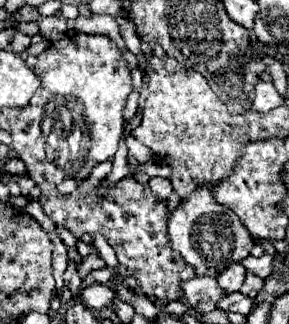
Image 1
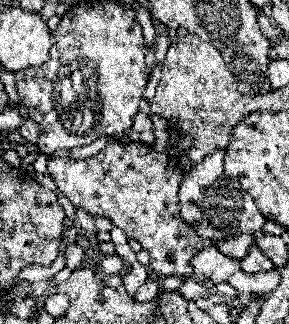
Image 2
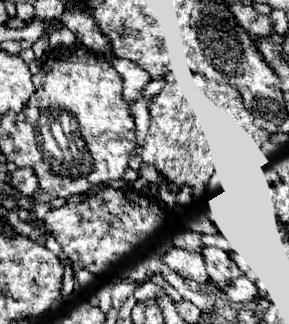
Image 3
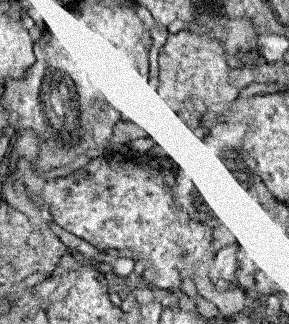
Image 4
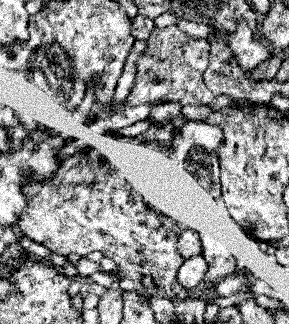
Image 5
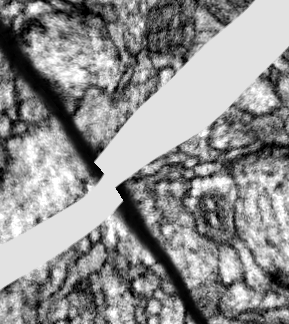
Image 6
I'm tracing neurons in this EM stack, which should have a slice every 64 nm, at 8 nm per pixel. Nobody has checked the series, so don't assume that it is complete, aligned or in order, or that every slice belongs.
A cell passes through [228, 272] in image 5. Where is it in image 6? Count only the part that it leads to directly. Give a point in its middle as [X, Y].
[258, 279]

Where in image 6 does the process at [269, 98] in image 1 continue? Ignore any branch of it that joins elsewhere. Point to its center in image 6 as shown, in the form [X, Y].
[255, 93]

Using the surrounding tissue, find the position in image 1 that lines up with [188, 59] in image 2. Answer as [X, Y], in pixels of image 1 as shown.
[173, 84]

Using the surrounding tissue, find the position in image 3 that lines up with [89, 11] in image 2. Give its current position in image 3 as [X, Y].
[61, 61]

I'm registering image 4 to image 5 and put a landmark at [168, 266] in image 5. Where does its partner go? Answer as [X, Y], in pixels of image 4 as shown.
[205, 255]

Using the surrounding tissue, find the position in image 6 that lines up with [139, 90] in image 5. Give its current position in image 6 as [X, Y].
[126, 111]

